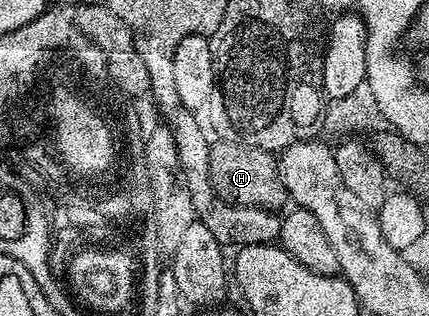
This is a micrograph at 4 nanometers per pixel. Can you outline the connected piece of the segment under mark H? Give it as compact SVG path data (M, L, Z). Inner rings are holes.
M226 139L214 142L209 149L209 176L213 192L224 203L234 203L237 207L256 207L258 211L274 213L280 212L280 207L287 203L279 159L274 152L251 145L239 145Z

